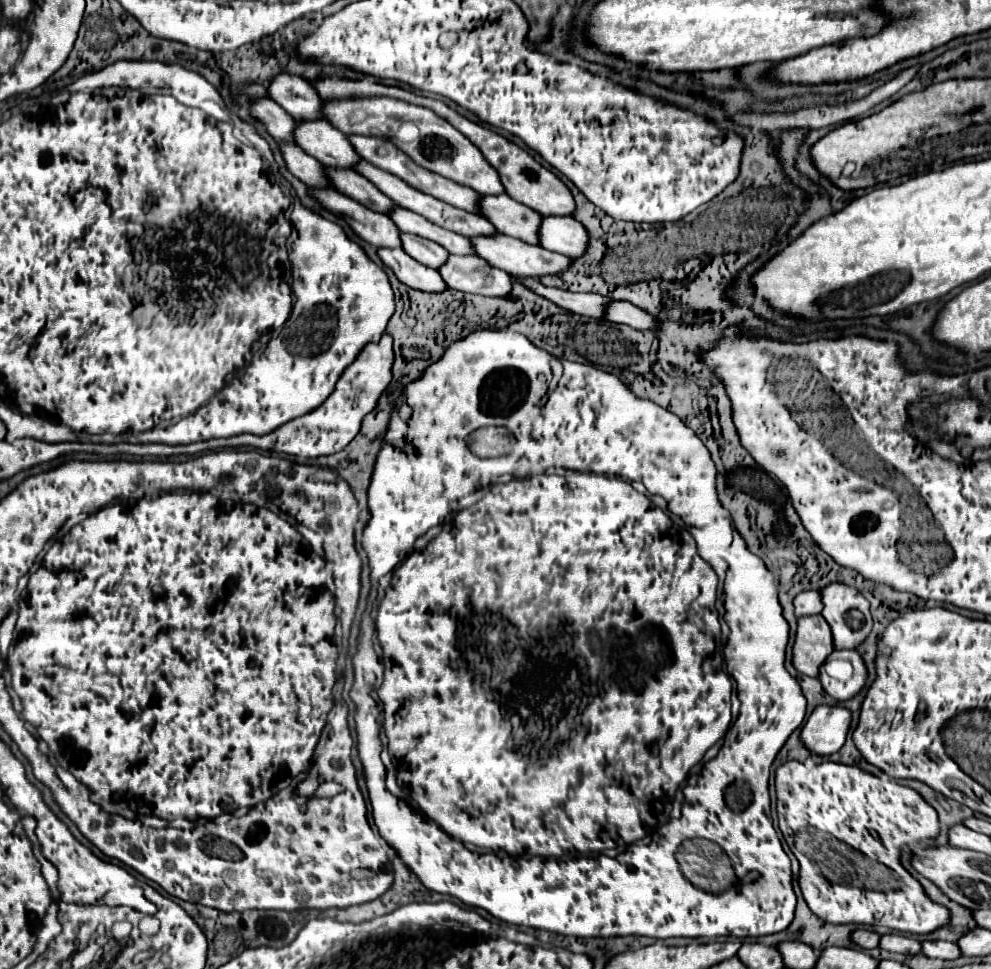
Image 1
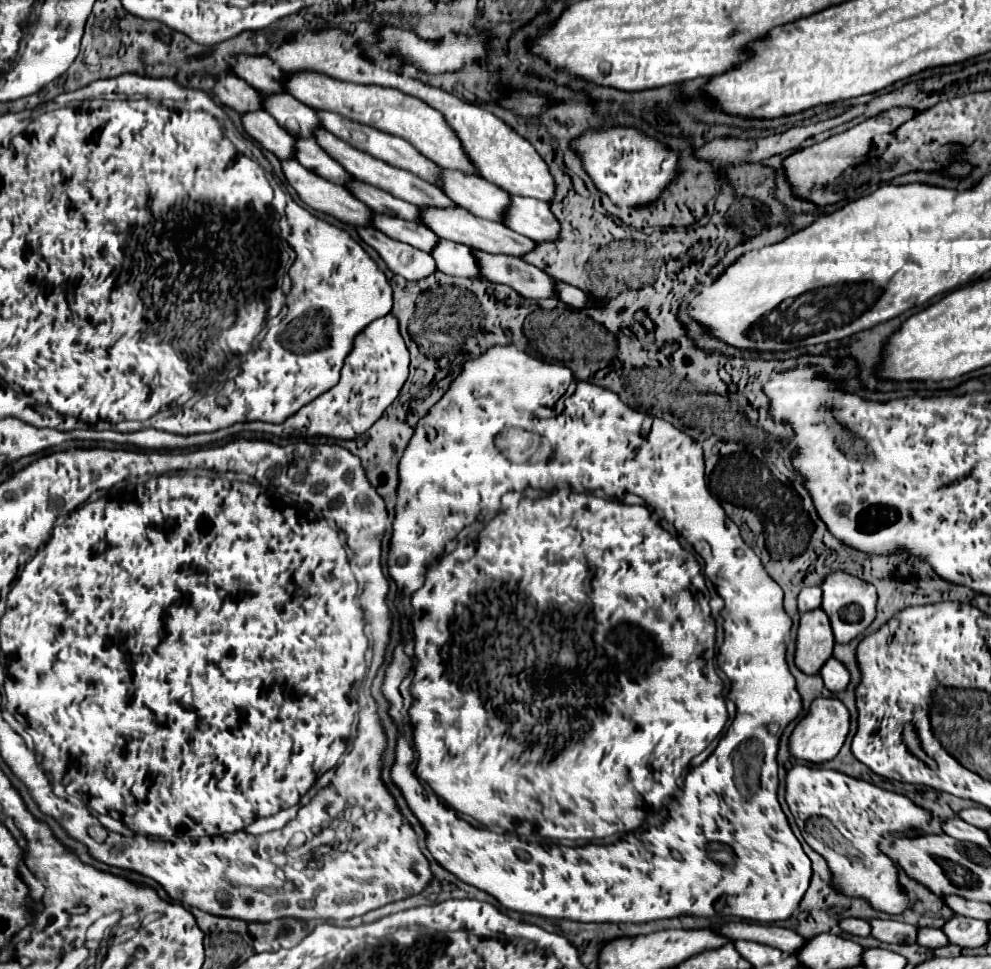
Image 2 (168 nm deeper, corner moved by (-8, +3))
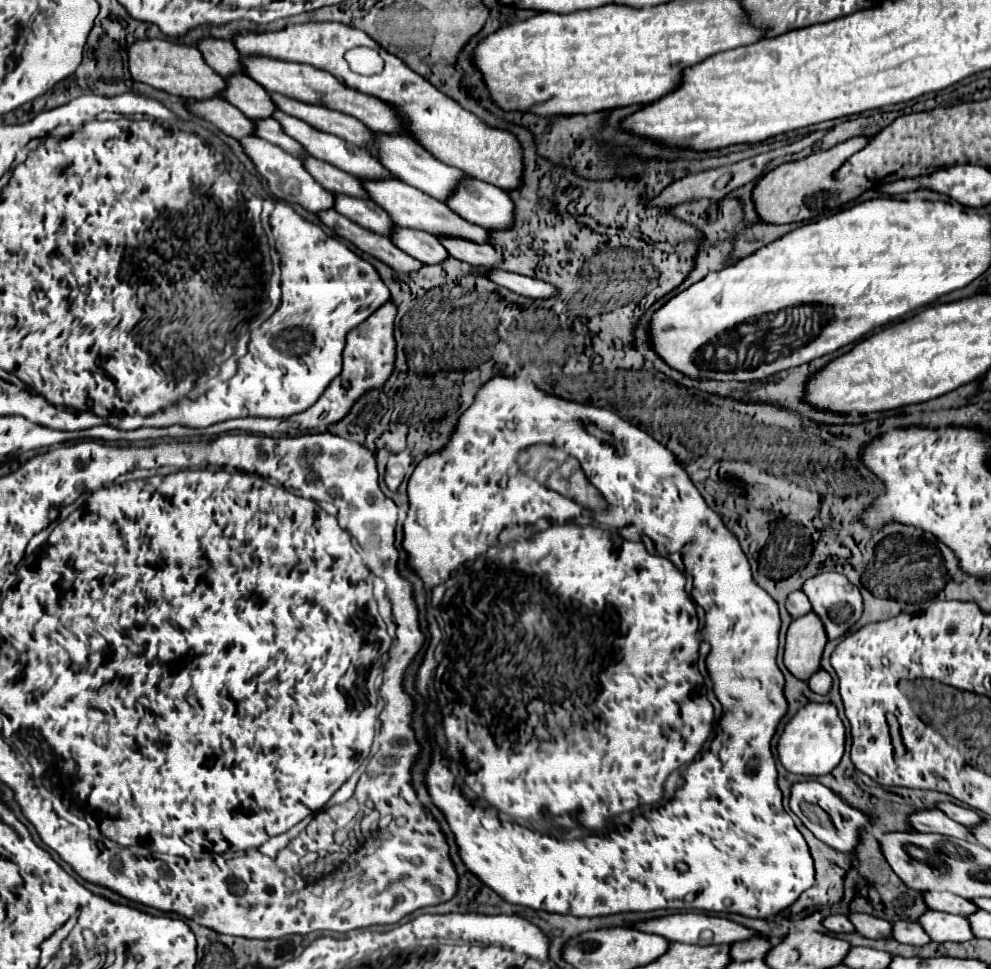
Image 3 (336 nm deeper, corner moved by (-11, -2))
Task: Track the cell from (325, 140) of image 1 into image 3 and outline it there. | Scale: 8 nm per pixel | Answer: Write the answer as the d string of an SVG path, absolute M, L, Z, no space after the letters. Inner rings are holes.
M233 74L231 78L225 78L219 96L239 108L247 118L271 118L275 112L269 92L245 74Z

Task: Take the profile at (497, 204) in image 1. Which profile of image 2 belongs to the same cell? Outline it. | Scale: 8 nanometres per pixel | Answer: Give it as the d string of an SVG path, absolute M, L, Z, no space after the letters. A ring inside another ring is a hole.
M442 169L442 173L446 181L442 191L448 193L448 197L456 201L456 205L464 207L476 217L498 221L498 223L504 221L504 215L512 203L510 195L504 189L492 185L482 177L470 177L446 169Z

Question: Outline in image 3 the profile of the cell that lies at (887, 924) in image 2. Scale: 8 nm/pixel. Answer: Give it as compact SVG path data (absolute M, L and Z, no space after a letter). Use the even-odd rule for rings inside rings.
M853 912L847 918L855 926L855 930L859 934L863 934L865 938L885 938L885 936L889 936L891 924L887 920L881 920L881 918L869 916L869 914L861 914L861 912Z

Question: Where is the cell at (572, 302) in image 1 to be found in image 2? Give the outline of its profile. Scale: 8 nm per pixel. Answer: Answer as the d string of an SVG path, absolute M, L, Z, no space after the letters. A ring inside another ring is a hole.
M478 253L478 261L482 261L484 279L504 283L518 291L522 297L528 299L558 297L556 281L542 269L536 269L534 265L526 263L524 259L490 257L490 253Z

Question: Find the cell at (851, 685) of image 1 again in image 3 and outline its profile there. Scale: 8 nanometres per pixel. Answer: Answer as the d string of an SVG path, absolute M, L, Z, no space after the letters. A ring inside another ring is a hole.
M817 670L809 680L807 680L809 688L815 692L815 694L827 694L829 688L831 688L831 676L825 672L825 670Z

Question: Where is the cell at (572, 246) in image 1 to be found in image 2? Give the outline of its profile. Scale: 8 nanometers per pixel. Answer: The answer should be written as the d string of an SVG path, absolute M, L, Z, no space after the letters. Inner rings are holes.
M514 197L514 209L510 209L510 217L504 223L534 241L558 241L560 237L560 223L544 201Z

